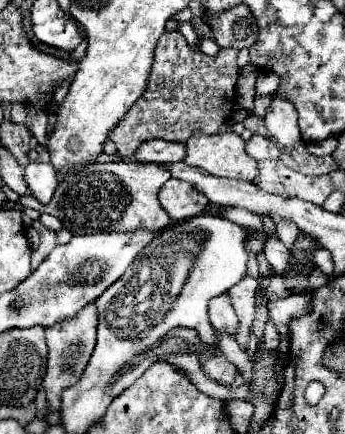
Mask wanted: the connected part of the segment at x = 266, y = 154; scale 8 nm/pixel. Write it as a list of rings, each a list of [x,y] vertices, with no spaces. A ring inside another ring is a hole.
[[[253,135],[253,137],[245,143],[245,149],[247,149],[247,153],[249,153],[255,161],[279,159],[279,155],[281,155],[279,147],[277,147],[271,139],[261,137],[261,135]]]

